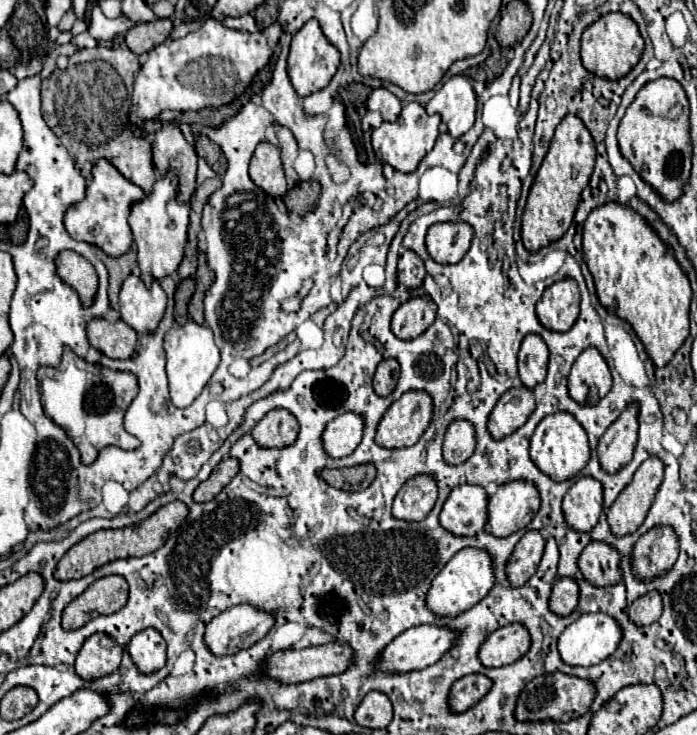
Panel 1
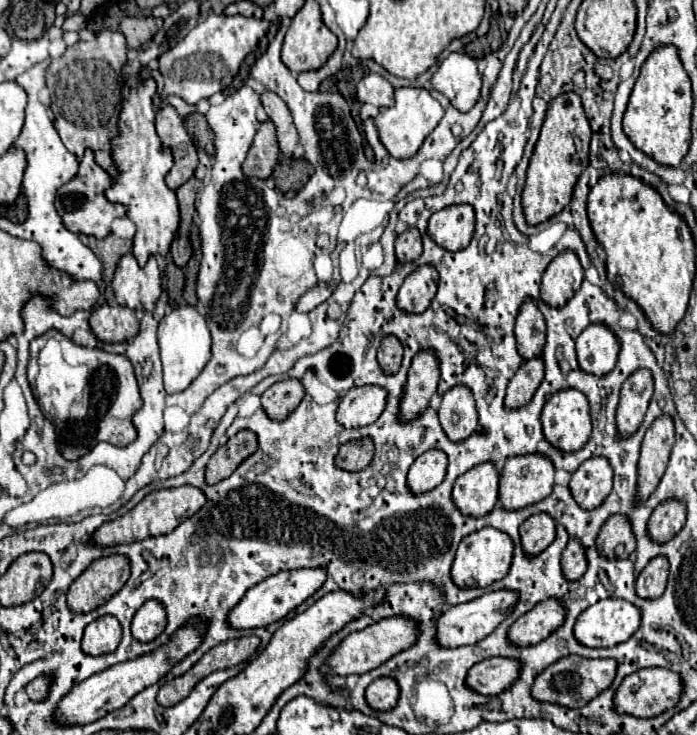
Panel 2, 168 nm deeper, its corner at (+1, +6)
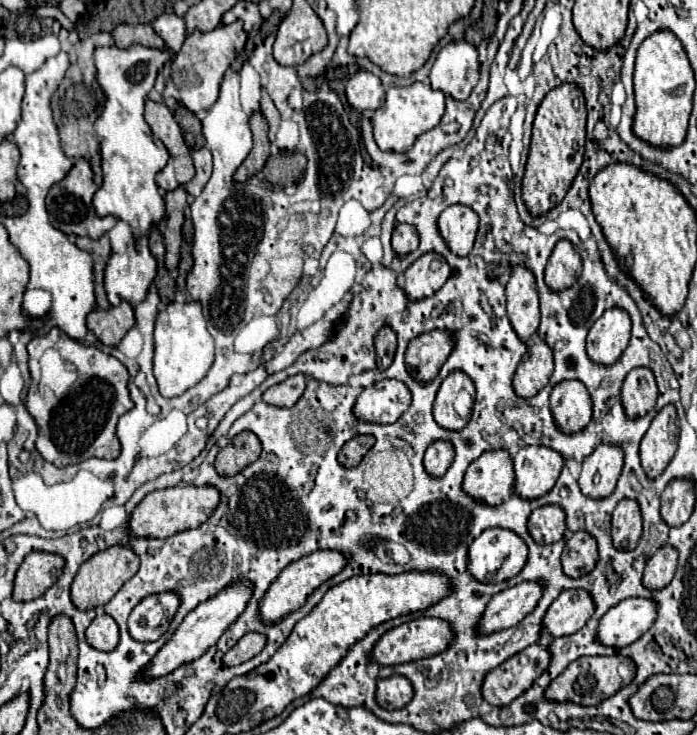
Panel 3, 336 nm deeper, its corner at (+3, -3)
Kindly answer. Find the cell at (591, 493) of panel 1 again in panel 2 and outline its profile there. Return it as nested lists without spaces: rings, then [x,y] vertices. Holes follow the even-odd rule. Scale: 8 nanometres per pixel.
[[[605,458],[585,460],[577,472],[573,472],[569,490],[583,510],[595,510],[603,504],[613,488],[613,470]]]

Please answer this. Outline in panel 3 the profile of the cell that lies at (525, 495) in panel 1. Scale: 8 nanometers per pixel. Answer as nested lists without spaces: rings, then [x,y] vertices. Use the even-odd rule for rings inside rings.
[[[541,445],[521,447],[513,457],[515,491],[525,499],[537,499],[553,489],[565,459],[559,451]]]

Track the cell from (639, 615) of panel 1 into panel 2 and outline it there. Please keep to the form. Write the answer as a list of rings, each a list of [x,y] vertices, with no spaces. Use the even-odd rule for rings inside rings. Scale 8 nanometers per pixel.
[[[663,556],[653,558],[637,578],[635,592],[639,594],[639,598],[659,598],[665,592],[667,572],[669,572],[667,558]]]

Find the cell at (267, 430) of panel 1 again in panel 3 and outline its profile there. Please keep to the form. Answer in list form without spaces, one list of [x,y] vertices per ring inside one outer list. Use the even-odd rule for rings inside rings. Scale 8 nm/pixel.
[[[293,375],[263,393],[263,401],[277,407],[293,407],[305,391],[305,375]]]

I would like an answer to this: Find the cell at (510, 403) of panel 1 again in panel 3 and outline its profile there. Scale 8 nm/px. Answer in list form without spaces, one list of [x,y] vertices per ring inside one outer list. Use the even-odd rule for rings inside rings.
[[[533,341],[523,355],[515,377],[513,387],[519,397],[533,397],[549,383],[549,375],[553,373],[553,353],[545,341]]]

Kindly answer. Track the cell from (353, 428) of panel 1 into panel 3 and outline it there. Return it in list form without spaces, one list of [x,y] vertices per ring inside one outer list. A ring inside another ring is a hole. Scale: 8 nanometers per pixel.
[[[383,379],[377,381],[373,387],[363,389],[363,393],[359,395],[357,403],[355,403],[355,415],[361,421],[369,421],[369,423],[395,423],[411,405],[411,391],[405,387],[405,383],[397,381],[397,379]]]

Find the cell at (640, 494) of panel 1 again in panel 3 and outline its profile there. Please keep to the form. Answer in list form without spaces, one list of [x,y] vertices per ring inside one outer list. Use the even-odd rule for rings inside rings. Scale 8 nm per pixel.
[[[665,405],[655,415],[651,427],[647,429],[641,441],[641,465],[649,475],[649,479],[659,477],[669,465],[669,461],[677,451],[677,437],[679,437],[677,409],[673,405]]]

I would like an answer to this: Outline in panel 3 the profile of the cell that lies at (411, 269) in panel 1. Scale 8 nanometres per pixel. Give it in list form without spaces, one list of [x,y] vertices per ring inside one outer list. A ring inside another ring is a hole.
[[[397,223],[393,229],[393,249],[397,255],[407,255],[419,245],[417,229],[409,223]]]

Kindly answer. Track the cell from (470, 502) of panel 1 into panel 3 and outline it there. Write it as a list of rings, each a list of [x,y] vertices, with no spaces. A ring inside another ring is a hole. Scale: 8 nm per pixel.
[[[505,449],[485,451],[477,457],[469,465],[463,481],[465,493],[487,505],[499,505],[511,493],[511,487],[513,459]]]

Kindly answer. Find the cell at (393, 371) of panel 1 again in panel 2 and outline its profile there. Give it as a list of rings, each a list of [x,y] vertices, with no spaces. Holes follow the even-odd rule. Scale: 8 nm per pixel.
[[[385,336],[379,352],[377,352],[377,360],[379,366],[385,374],[395,374],[401,366],[401,358],[403,358],[403,346],[395,336]]]

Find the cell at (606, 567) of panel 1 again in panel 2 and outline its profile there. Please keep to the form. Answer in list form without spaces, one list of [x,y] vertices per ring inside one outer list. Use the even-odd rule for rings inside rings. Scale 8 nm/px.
[[[611,516],[599,536],[597,536],[597,550],[605,558],[629,558],[635,550],[635,536],[625,516]],[[617,546],[623,546],[623,554],[617,554]]]

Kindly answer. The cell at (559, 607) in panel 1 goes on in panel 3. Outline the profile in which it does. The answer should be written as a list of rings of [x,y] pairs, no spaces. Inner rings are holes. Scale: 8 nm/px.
[[[575,531],[565,543],[561,561],[569,577],[587,575],[597,563],[597,541],[587,531]]]

